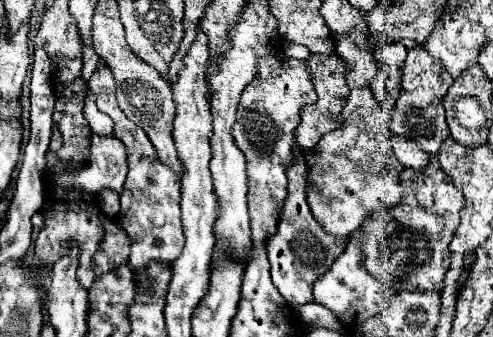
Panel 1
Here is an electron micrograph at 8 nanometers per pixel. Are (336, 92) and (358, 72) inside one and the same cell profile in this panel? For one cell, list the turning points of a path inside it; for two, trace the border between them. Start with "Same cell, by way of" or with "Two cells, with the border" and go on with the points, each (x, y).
Two cells, with the border (315, 149), (325, 133), (341, 129), (344, 123), (344, 120), (342, 120), (342, 110), (350, 93), (345, 77), (347, 71)

